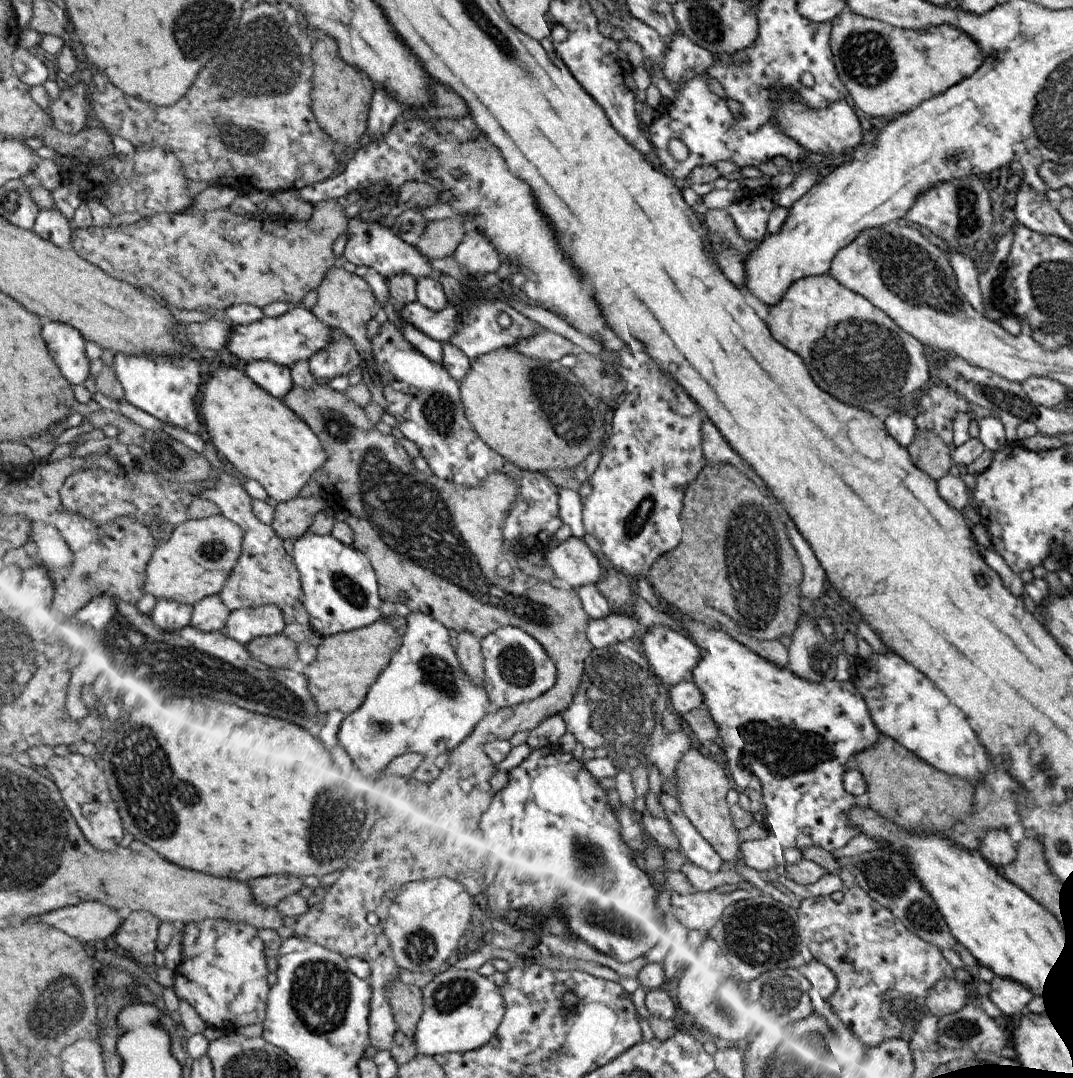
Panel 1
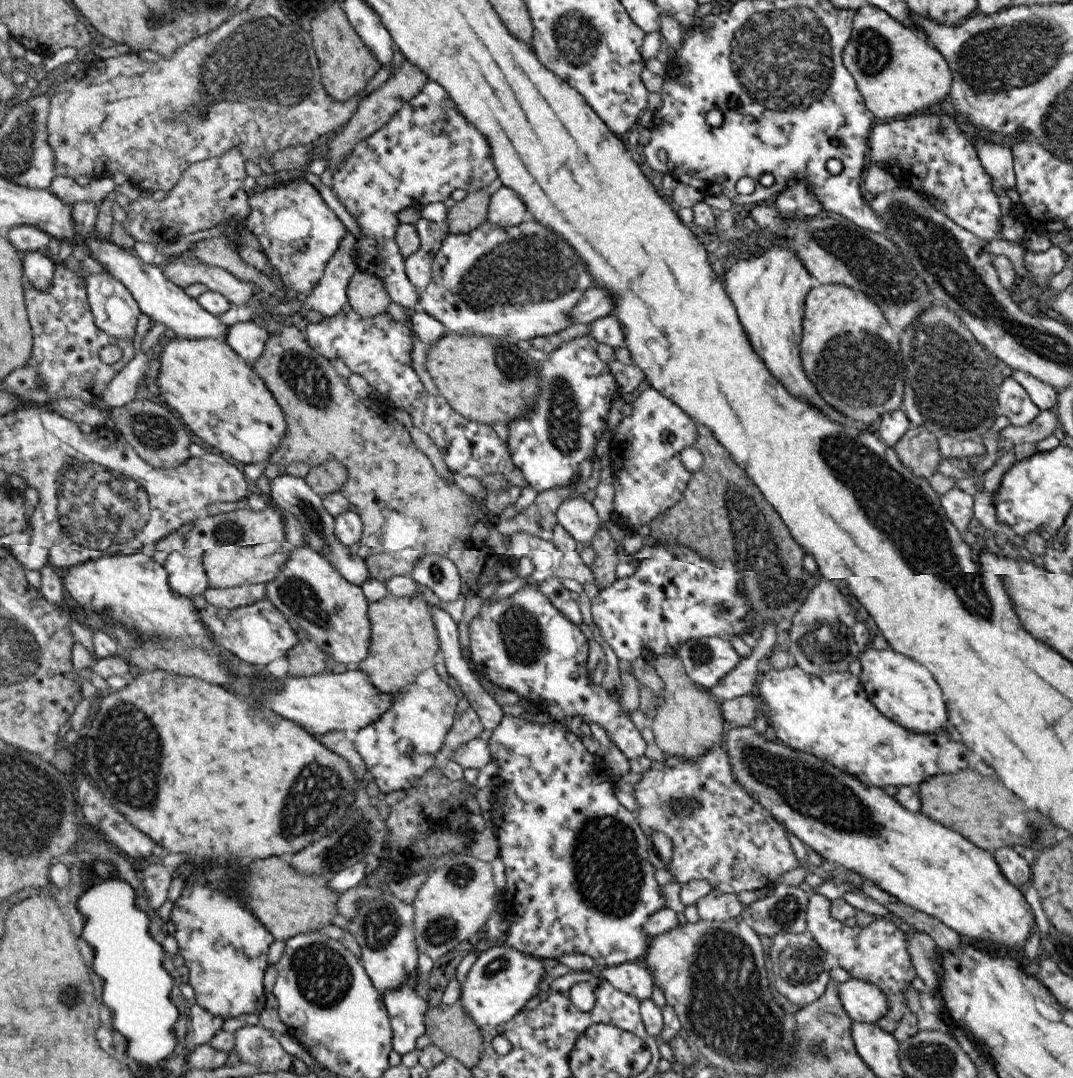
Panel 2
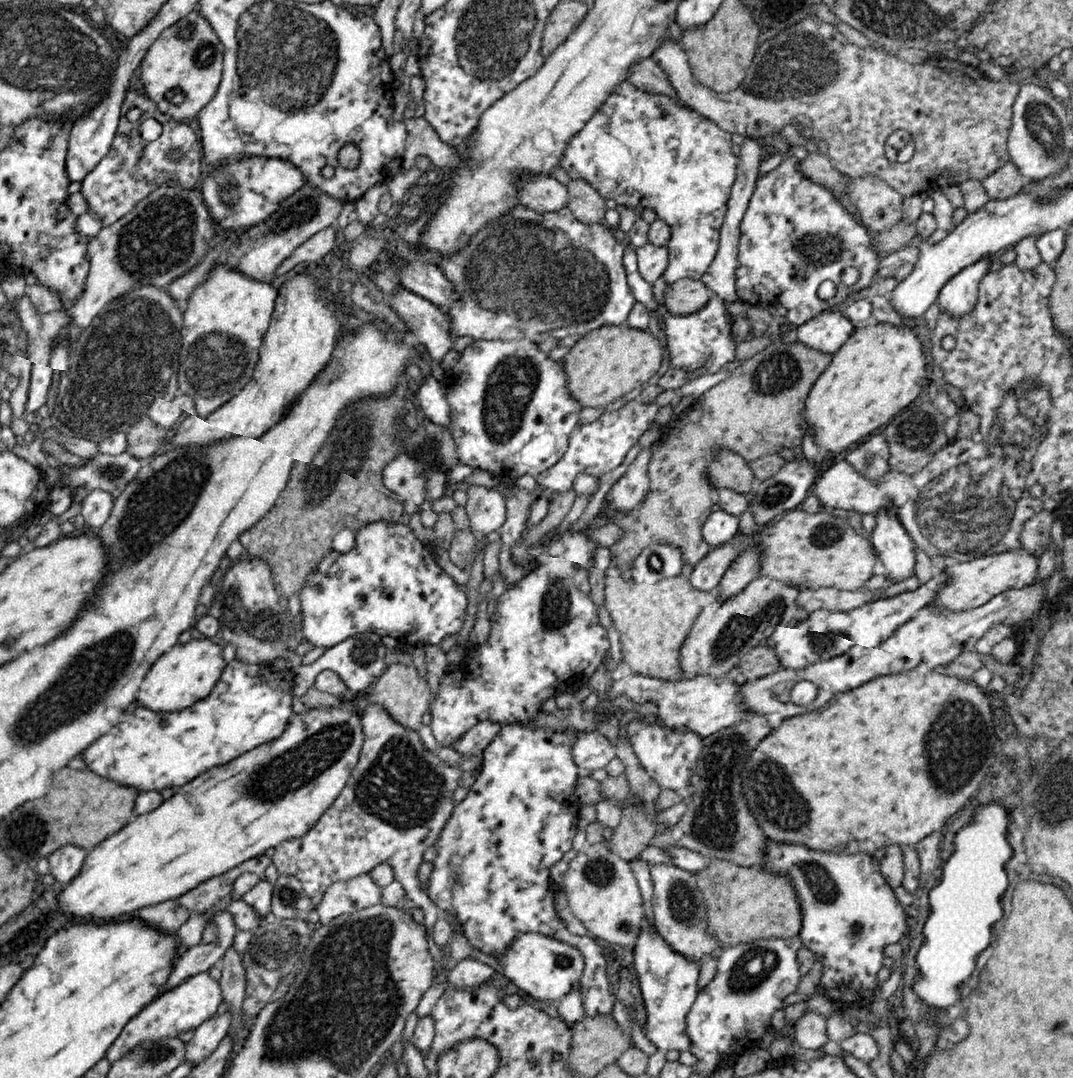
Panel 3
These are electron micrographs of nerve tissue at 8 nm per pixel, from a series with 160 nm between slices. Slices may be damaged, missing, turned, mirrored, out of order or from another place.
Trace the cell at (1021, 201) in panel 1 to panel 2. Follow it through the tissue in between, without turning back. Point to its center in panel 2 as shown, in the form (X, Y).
(996, 160)

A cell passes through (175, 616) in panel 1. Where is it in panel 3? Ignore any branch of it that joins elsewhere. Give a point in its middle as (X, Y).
(892, 548)

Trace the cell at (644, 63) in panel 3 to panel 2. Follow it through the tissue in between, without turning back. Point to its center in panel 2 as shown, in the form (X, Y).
(376, 109)

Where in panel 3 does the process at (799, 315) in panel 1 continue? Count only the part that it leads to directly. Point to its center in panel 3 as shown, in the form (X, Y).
(225, 319)

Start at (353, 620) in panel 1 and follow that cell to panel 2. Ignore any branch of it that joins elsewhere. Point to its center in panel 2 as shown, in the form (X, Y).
(291, 495)

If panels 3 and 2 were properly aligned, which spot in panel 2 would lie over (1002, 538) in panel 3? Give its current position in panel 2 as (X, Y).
(67, 535)

